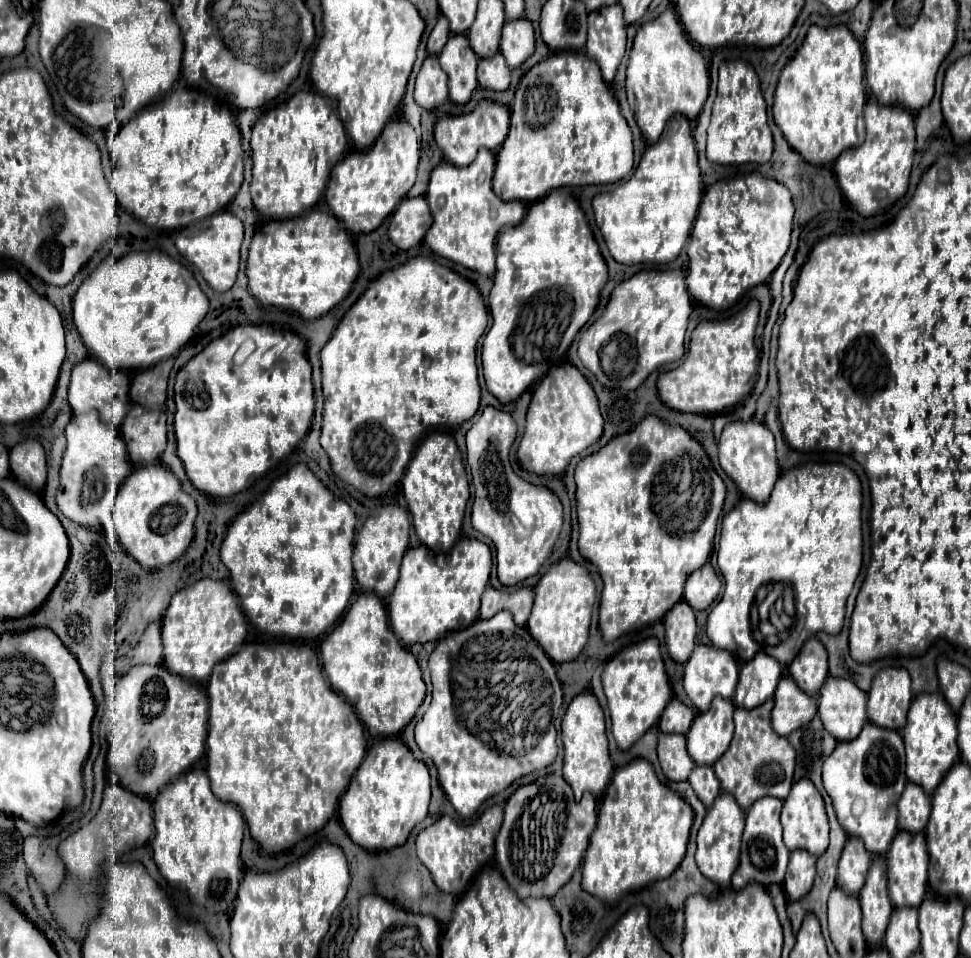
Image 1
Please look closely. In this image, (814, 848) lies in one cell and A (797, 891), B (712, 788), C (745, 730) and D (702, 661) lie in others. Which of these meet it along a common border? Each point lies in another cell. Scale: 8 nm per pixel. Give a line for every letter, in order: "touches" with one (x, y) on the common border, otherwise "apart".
A: touches (805, 851)
B: apart
C: touches (789, 791)
D: apart

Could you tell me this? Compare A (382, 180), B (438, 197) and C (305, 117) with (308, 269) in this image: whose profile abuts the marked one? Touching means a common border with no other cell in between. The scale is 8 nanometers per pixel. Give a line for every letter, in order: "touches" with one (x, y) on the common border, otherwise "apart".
A: touches (340, 221)
B: apart
C: touches (290, 218)

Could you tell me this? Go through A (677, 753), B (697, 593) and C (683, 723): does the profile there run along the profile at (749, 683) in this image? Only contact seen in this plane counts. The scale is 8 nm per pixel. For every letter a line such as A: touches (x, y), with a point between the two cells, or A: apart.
A: apart
B: apart
C: apart

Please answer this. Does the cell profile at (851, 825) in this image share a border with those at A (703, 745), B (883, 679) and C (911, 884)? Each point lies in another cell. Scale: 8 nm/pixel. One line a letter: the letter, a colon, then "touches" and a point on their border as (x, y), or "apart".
A: apart
B: touches (883, 727)
C: touches (891, 843)

